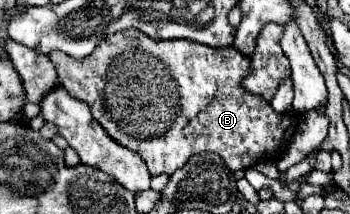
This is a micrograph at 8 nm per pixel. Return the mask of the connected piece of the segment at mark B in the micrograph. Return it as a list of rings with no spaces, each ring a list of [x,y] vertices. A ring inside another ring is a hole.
[[[124,30],[104,38],[100,46],[82,60],[52,52],[52,64],[58,70],[60,84],[90,106],[94,120],[98,120],[118,144],[140,154],[152,176],[162,172],[174,174],[192,154],[200,152],[218,154],[232,172],[248,170],[260,160],[278,160],[300,122],[298,116],[278,114],[264,98],[244,90],[242,80],[248,76],[250,64],[248,56],[240,54],[234,46],[212,48],[192,40],[152,40],[140,30]]]

